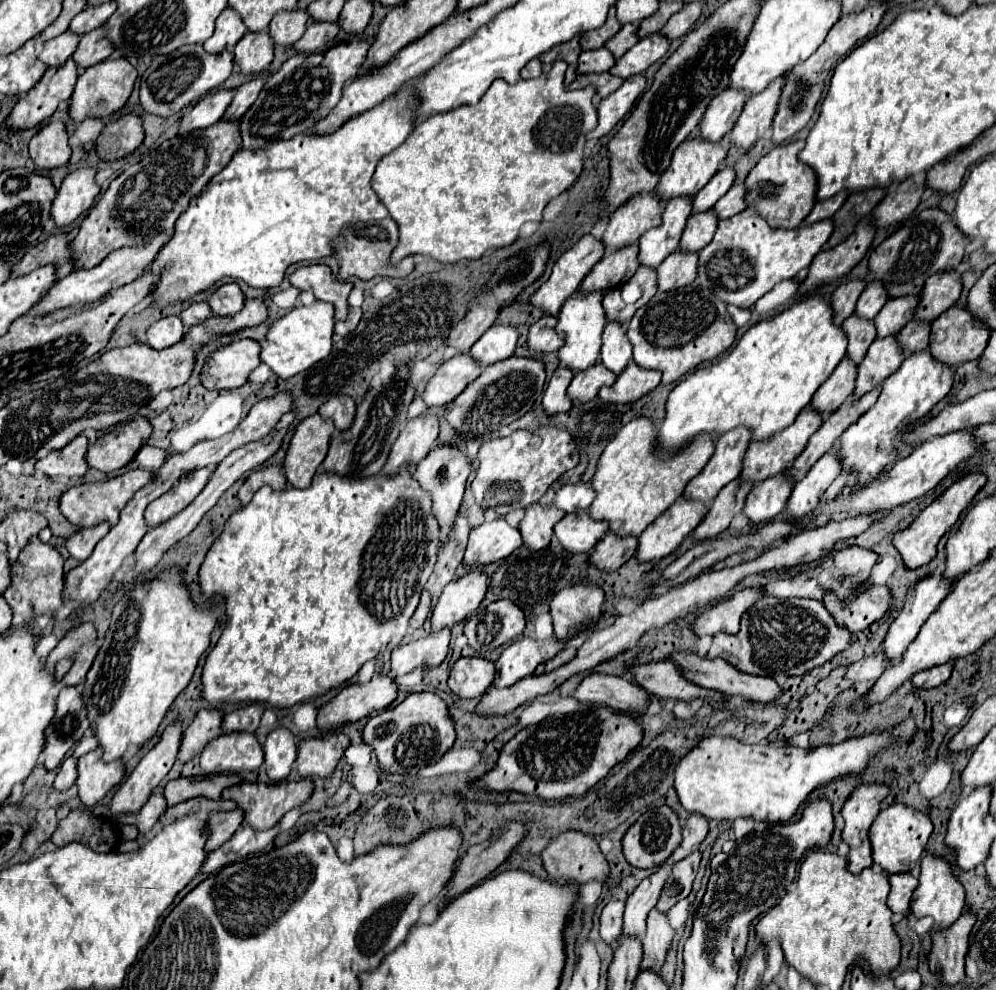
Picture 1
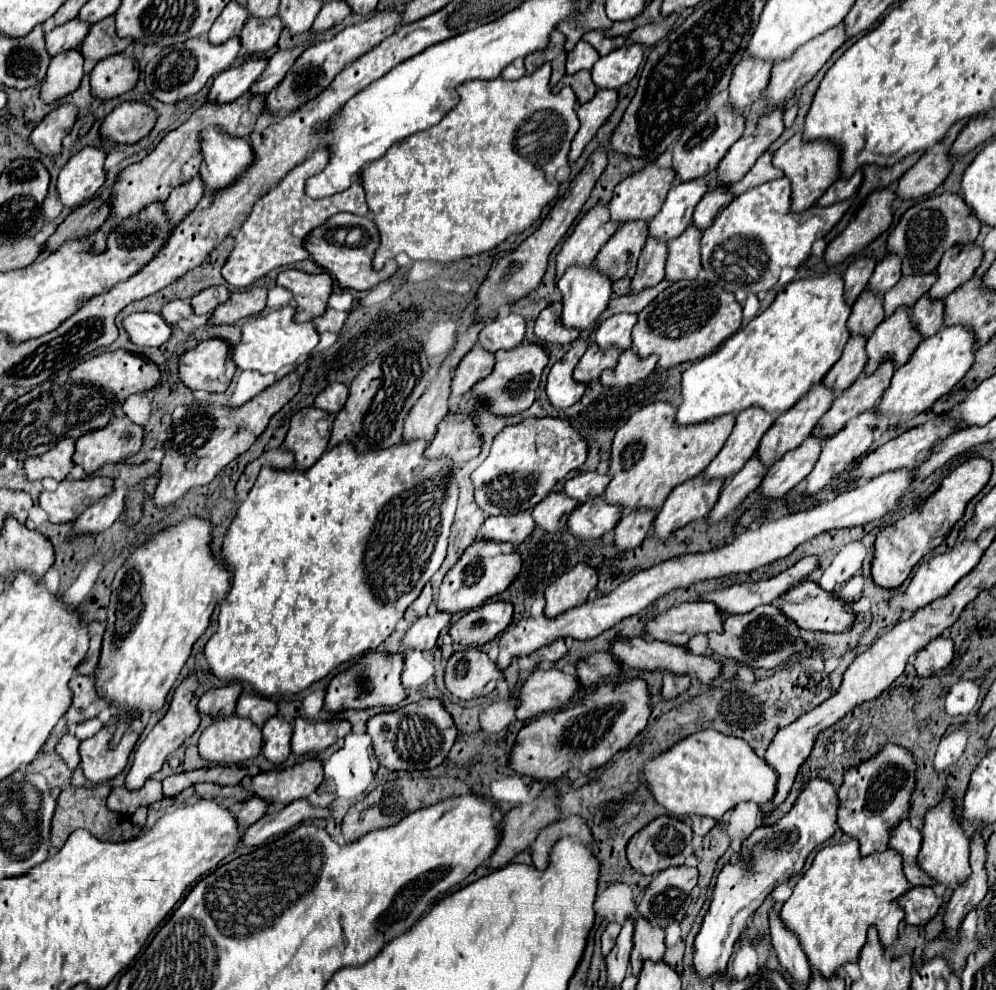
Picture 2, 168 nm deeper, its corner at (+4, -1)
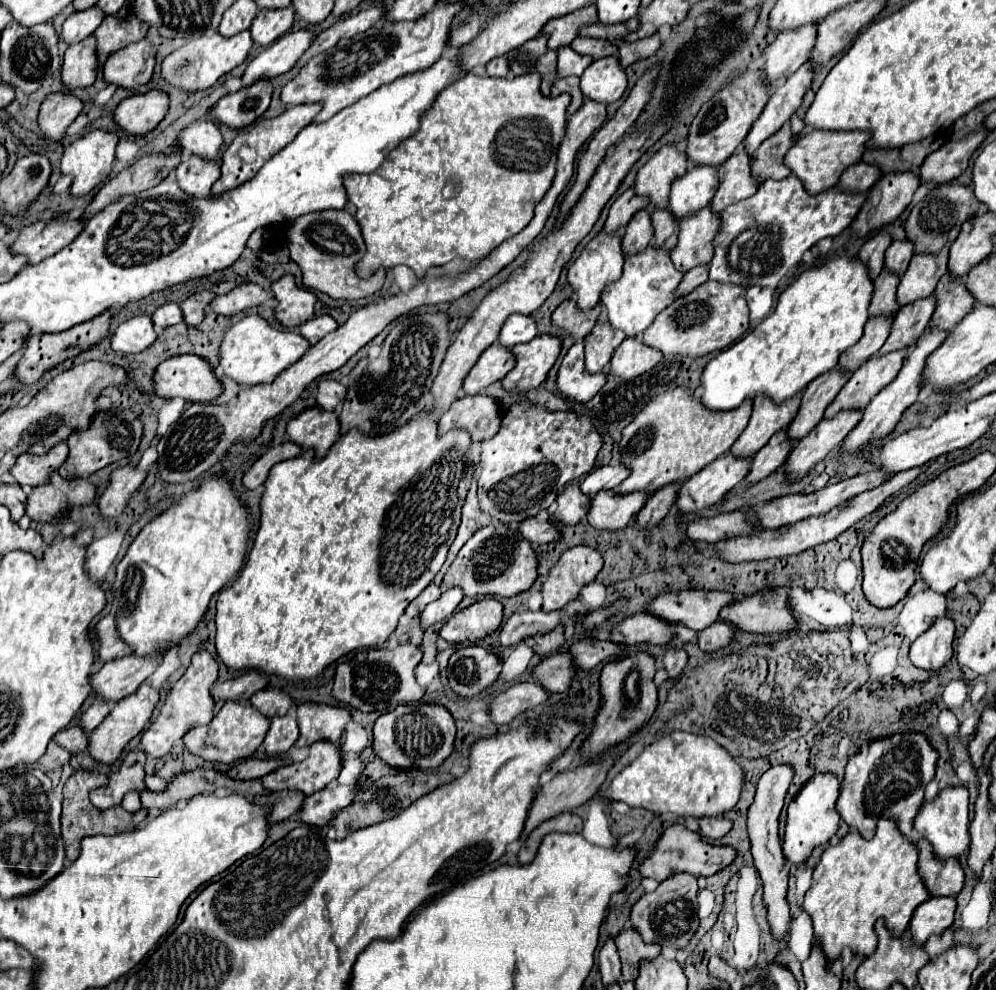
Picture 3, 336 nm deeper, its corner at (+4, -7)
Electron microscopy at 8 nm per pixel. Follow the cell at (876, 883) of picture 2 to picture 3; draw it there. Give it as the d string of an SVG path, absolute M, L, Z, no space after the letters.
M881 818L873 840L863 840L859 832L849 832L839 846L829 846L823 852L801 908L813 920L813 942L821 944L827 962L833 962L845 946L853 954L873 954L877 946L873 924L877 918L885 918L891 936L899 938L917 904L925 900L927 890L917 874L915 846L899 834L893 820Z

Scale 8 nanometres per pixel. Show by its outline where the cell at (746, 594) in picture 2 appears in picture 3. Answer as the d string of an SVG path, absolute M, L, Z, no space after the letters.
M683 590L657 596L647 610L667 622L683 624L699 632L719 620L717 614L721 612L721 606L729 606L729 602L737 602L737 598L739 596L731 592Z

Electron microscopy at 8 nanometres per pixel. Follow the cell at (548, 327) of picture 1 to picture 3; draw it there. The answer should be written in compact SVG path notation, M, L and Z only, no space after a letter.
M569 298L555 308L551 316L551 324L565 330L571 338L583 340L593 330L597 316L599 316L599 306L589 312L581 312L575 304L575 298Z

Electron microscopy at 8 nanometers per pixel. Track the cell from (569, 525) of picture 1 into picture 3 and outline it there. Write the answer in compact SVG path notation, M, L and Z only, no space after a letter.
M601 490L595 498L591 498L591 508L587 512L587 520L597 530L619 530L625 528L627 522L641 510L647 496L643 492L633 494L617 494L613 490Z

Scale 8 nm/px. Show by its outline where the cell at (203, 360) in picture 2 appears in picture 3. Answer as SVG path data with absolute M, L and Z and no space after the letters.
M195 354L173 356L159 364L155 392L163 398L185 398L189 402L211 402L223 392L213 366Z

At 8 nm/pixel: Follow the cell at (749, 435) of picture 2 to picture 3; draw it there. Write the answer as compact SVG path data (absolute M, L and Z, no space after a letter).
M801 394L797 398L789 398L783 404L773 404L771 398L757 396L753 400L751 420L743 430L743 434L731 446L729 454L735 458L749 458L755 452L759 452L773 434L789 426L789 422L797 414L799 400L801 400Z

